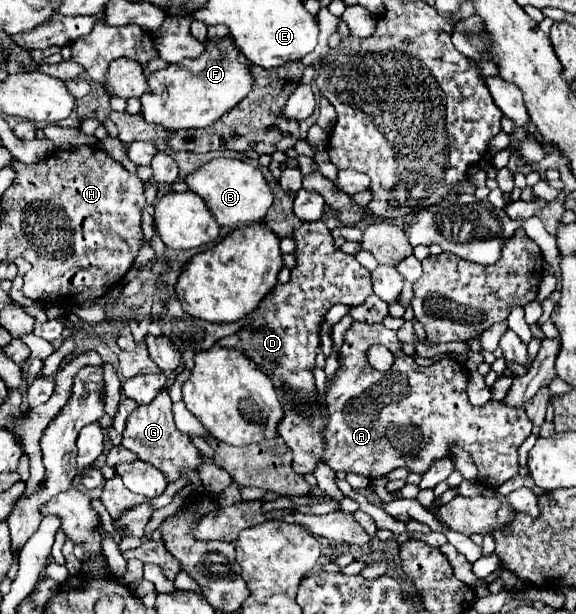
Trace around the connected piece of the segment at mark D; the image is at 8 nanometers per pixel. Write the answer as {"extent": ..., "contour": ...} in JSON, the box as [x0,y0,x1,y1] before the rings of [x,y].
{"extent":[236,222,372,412],"contour":[[[310,222],[304,224],[300,230],[296,230],[294,240],[298,244],[296,250],[296,268],[292,270],[292,278],[288,284],[278,284],[272,294],[268,294],[268,298],[264,298],[264,302],[260,304],[260,308],[256,310],[260,316],[244,326],[238,336],[240,342],[236,344],[238,350],[242,350],[264,374],[268,374],[274,384],[284,384],[294,392],[294,400],[298,404],[298,410],[302,412],[304,402],[312,402],[316,398],[316,388],[314,388],[314,376],[312,376],[312,368],[316,366],[316,348],[318,348],[318,330],[320,330],[320,320],[322,316],[334,306],[334,304],[346,304],[346,306],[358,306],[362,304],[370,294],[372,294],[372,282],[370,282],[370,272],[366,268],[362,268],[354,256],[344,254],[342,250],[338,250],[334,246],[334,238],[328,230],[328,226],[324,222]]]}

